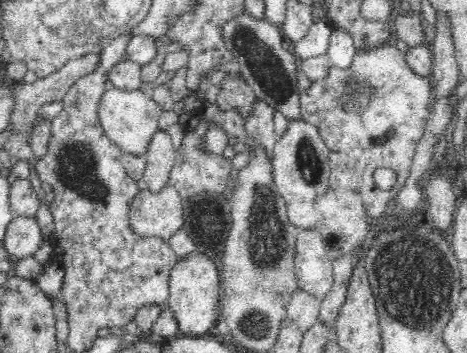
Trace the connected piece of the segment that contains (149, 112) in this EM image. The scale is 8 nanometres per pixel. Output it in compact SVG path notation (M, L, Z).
M111 88L103 92L98 104L98 119L107 138L119 147L123 154L144 156L154 132L158 129L158 120L163 111L151 93L141 90L125 91Z

